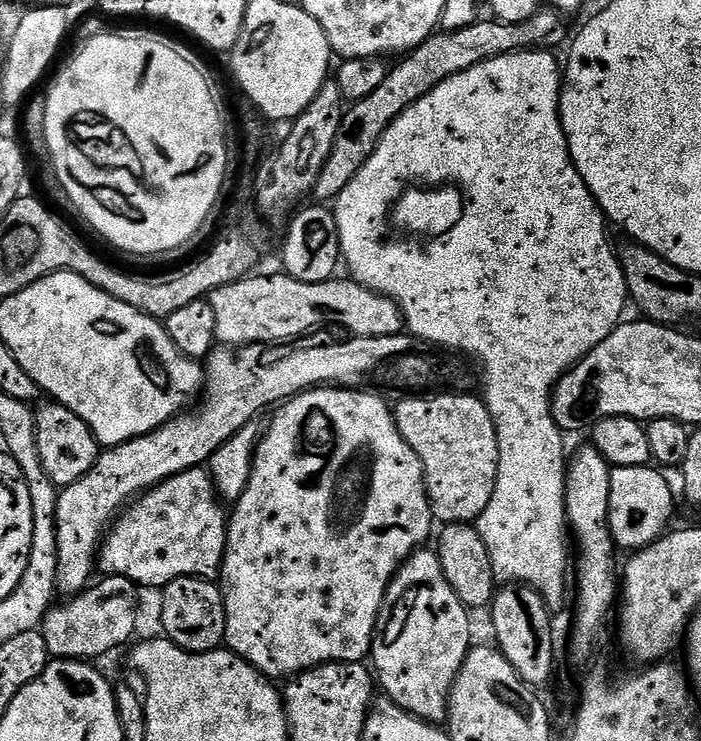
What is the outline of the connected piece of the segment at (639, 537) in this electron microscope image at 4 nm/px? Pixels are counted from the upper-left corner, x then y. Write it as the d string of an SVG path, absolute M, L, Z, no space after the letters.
M622 466L610 471L608 528L612 539L627 550L650 546L669 531L672 520L672 488L665 473L656 466Z

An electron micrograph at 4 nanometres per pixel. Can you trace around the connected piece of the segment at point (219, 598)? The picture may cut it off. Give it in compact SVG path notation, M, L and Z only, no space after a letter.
M183 576L163 589L164 601L160 604L160 620L164 623L163 635L188 652L214 652L225 643L226 614L224 594L219 583L201 580L198 576Z

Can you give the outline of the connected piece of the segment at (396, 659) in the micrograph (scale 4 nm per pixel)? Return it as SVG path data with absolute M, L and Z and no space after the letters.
M435 551L413 552L388 584L388 593L376 619L376 635L372 638L370 664L379 687L380 684L384 687L383 695L427 724L443 725L448 719L448 696L452 693L456 675L474 644L468 616L469 609L465 608L458 594L450 590L450 582L446 582L446 574L442 574L440 557Z

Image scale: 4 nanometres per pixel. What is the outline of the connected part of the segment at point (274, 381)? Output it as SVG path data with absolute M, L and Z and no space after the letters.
M401 334L396 336L380 336L380 337L362 337L362 338L345 338L341 344L316 344L313 348L300 348L297 352L292 352L289 356L280 356L277 360L268 360L269 350L263 344L250 344L243 347L216 346L208 353L206 357L206 383L202 389L202 399L200 405L197 403L191 410L185 410L172 420L168 420L158 430L154 430L145 436L134 438L125 444L119 444L113 448L104 448L100 455L96 457L94 466L82 478L78 478L78 482L74 482L69 488L63 489L56 497L56 533L58 534L58 570L56 571L57 589L65 597L71 598L80 595L85 588L93 583L94 577L98 572L98 557L100 554L101 543L110 527L110 525L135 501L137 498L150 491L151 488L157 488L162 482L166 482L172 476L182 474L191 468L199 468L207 465L212 459L212 455L227 442L231 436L238 434L238 430L242 430L242 426L253 423L257 419L263 408L271 409L273 406L279 405L285 400L291 400L293 396L298 396L302 392L309 392L311 388L321 386L335 386L338 388L351 388L353 390L371 390L377 394L389 394L388 392L404 392L400 394L468 394L472 389L472 372L468 369L469 361L461 358L455 351L447 348L441 348L438 344L430 344L427 340L419 340L411 334Z

